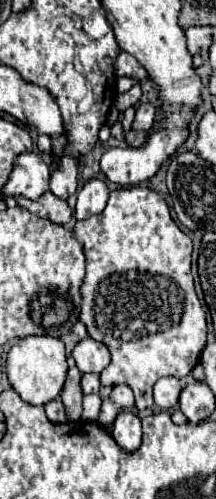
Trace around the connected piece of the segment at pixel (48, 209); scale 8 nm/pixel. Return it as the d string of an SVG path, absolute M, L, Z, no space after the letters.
M50 191L44 193L38 201L30 201L26 197L16 197L16 203L20 207L28 209L30 213L34 213L38 217L46 217L52 223L60 223L60 225L66 225L72 217L72 209L68 207L68 203L64 199L58 199Z

